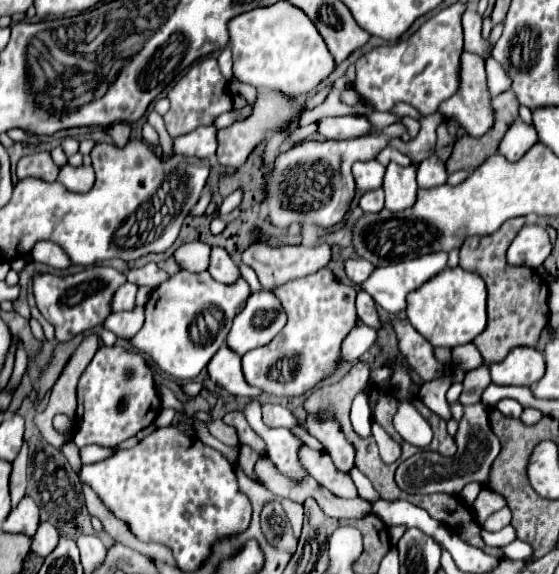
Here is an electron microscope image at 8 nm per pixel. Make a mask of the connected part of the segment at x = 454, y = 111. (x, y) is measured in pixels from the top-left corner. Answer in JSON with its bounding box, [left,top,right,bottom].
[438,52,496,138]

